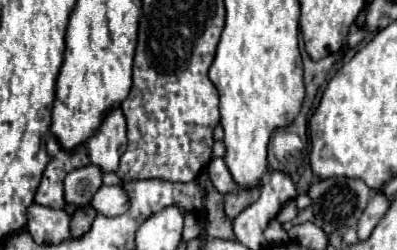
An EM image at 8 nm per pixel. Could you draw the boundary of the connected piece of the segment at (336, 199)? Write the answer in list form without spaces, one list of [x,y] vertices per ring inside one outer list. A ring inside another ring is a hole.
[[[327,178],[327,180],[319,180],[317,184],[313,184],[309,188],[309,196],[311,196],[311,206],[307,206],[305,210],[299,212],[299,216],[295,218],[295,224],[301,222],[313,222],[317,224],[323,232],[331,234],[333,230],[345,230],[351,226],[357,226],[367,200],[369,200],[369,188],[365,182],[361,180],[351,180],[351,178]]]

